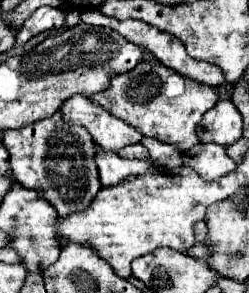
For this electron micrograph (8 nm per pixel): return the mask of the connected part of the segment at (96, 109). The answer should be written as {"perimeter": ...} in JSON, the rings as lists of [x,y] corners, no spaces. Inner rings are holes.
{"perimeter":[[[72,96],[60,106],[60,112],[66,122],[80,124],[88,128],[94,142],[102,146],[104,150],[118,152],[124,146],[138,144],[142,140],[142,134],[128,126],[124,120],[112,116],[104,108],[92,104],[86,96]]]}

